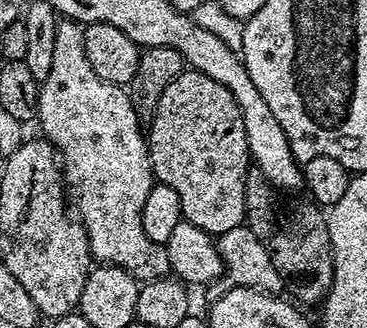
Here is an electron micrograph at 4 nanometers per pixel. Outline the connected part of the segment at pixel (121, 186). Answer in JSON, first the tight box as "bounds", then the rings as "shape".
{"bounds":[39,21,170,283],"shape":[[[57,21],[54,32],[54,68],[50,68],[50,76],[46,76],[46,80],[40,83],[39,122],[40,130],[44,133],[41,135],[58,152],[67,189],[76,193],[75,213],[88,233],[93,259],[100,264],[122,266],[141,283],[165,277],[170,270],[167,249],[161,243],[150,240],[142,228],[142,208],[154,185],[148,139],[142,129],[142,120],[134,112],[134,104],[127,89],[102,80],[102,76],[90,68],[90,60],[86,60],[86,40],[81,23]]]}

